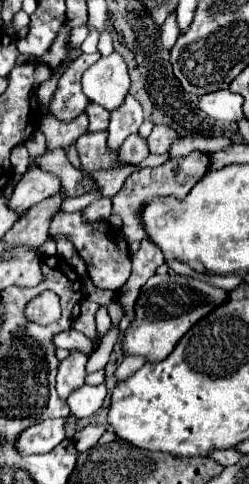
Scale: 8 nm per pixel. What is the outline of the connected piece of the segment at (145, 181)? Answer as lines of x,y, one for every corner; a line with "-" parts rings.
192,151
190,155
186,157
178,157
178,159
170,159
166,161
164,165
160,167
148,167
148,169
140,169
140,171
134,171
124,187
112,197
112,203
114,203
114,213
120,215
122,219
122,233
126,237
128,243
132,241
142,241
146,237
142,225
140,225
140,219
138,219
138,213
142,209
142,205
152,199
154,195
176,195
176,197
184,197
196,183
198,179
202,179
206,173
208,173
208,165
210,165
210,159
206,153
200,153
200,151

